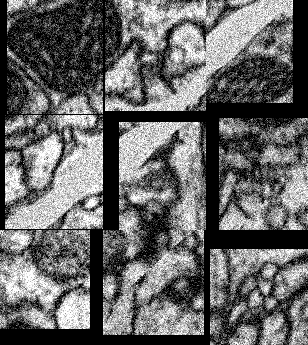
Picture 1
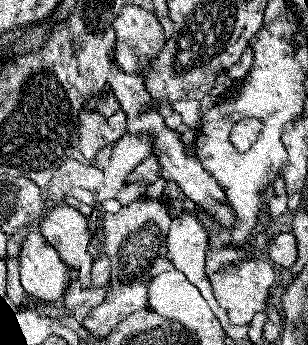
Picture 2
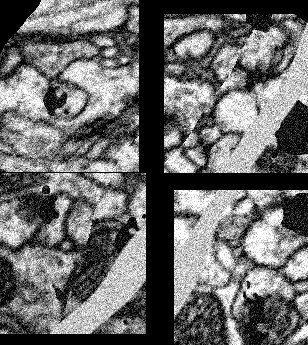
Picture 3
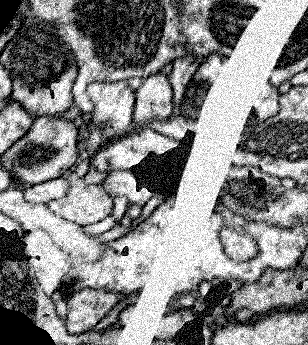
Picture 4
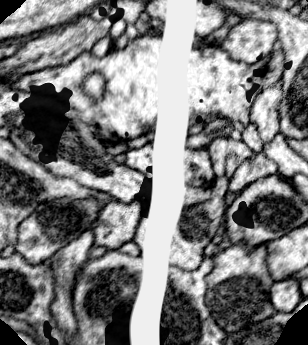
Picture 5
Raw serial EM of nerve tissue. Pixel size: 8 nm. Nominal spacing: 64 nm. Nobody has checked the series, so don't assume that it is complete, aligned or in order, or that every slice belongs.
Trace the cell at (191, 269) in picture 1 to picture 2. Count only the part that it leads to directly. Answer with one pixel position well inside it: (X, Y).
(187, 236)

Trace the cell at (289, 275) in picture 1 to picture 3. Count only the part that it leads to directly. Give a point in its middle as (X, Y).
(52, 56)

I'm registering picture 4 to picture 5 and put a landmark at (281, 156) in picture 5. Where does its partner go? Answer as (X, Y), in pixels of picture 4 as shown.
(18, 209)

